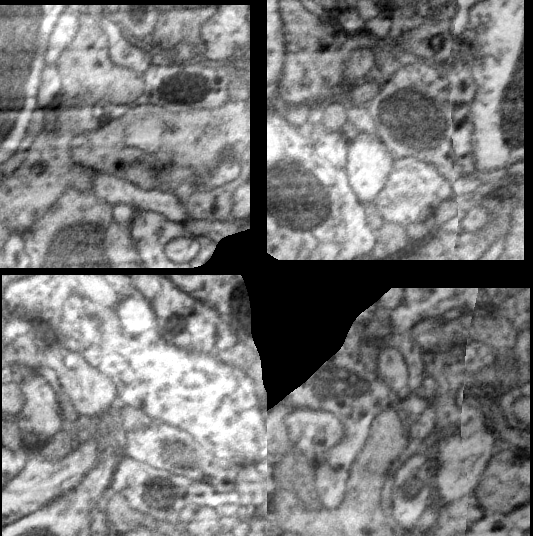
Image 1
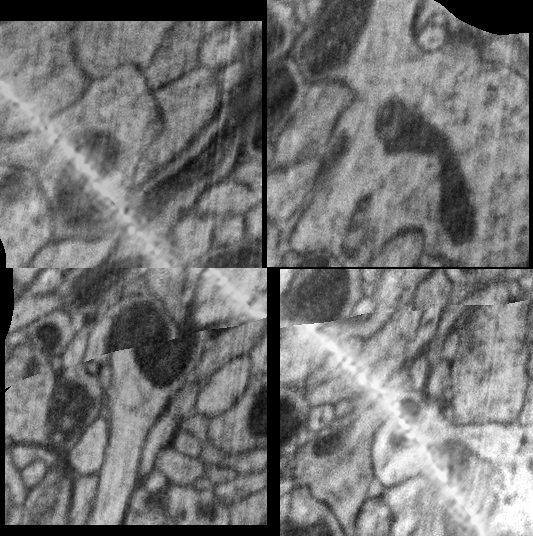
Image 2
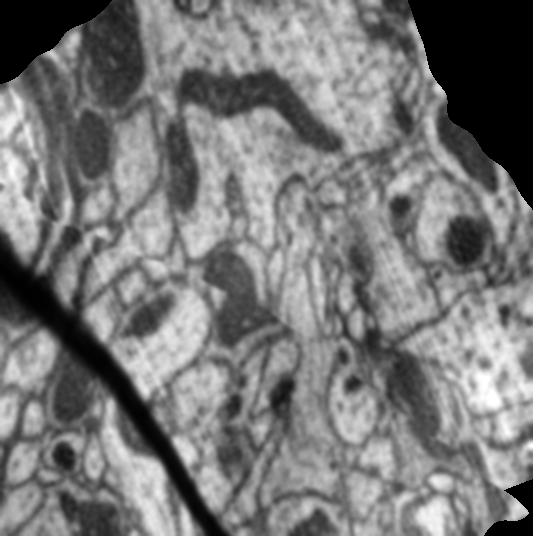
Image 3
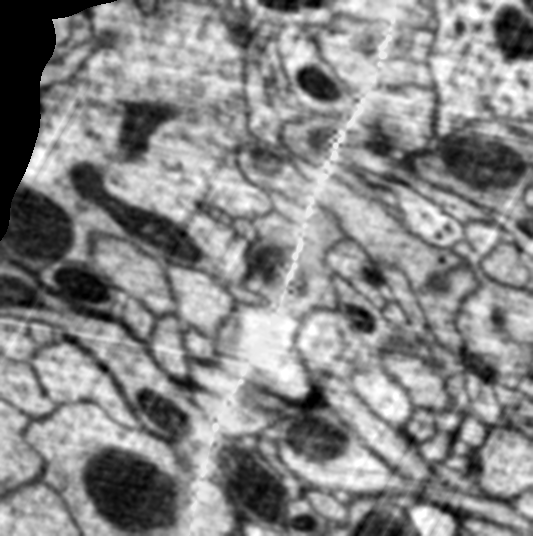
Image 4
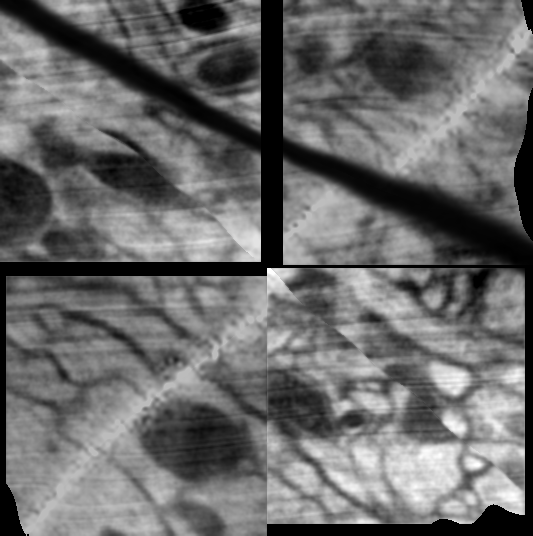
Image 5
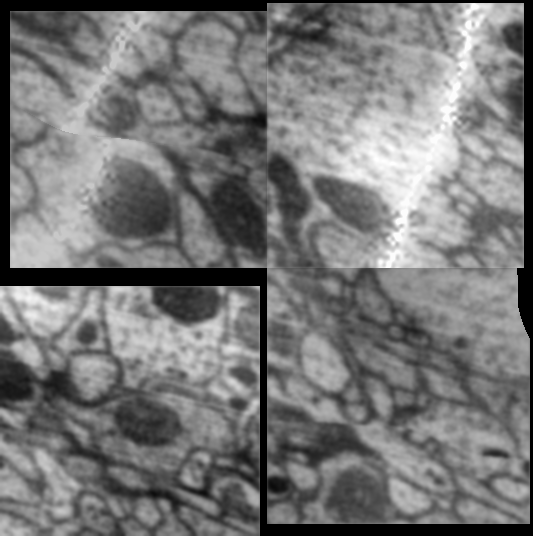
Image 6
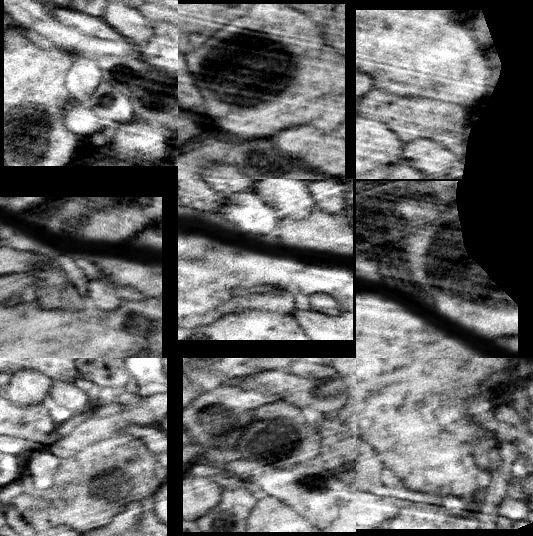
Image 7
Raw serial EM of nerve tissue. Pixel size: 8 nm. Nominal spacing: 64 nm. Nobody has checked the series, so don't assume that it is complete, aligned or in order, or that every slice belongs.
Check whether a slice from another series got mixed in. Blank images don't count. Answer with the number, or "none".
1

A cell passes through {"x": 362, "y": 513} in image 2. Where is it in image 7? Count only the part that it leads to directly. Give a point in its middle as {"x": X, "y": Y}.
{"x": 24, "y": 387}

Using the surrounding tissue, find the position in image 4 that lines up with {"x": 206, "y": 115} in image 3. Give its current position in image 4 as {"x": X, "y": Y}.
{"x": 127, "y": 180}

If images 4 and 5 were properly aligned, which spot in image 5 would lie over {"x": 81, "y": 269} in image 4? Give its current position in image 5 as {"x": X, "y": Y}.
{"x": 64, "y": 228}

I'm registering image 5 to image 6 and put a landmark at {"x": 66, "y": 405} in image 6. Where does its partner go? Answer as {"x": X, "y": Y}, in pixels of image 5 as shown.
{"x": 324, "y": 66}

